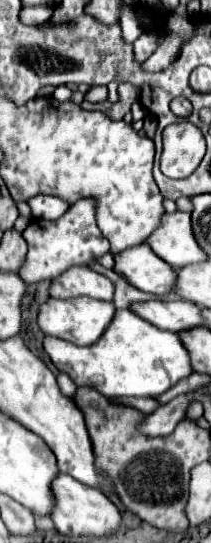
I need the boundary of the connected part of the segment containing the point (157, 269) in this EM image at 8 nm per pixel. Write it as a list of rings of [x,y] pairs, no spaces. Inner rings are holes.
[[[147,244],[127,248],[127,252],[121,254],[113,254],[113,260],[113,270],[143,292],[167,296],[177,284],[175,270],[167,262],[163,262],[151,248],[147,248]]]

